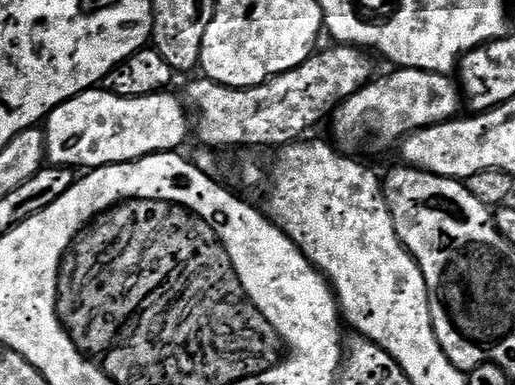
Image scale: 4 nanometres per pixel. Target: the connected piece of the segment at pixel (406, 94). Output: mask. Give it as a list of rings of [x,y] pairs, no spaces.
[[[405,68],[393,72],[395,74],[387,78],[375,77],[334,108],[330,118],[331,139],[337,147],[346,152],[358,152],[354,150],[360,149],[369,138],[374,146],[390,146],[393,142],[395,145],[406,135],[437,122],[449,122],[459,113],[460,86],[450,74]]]

